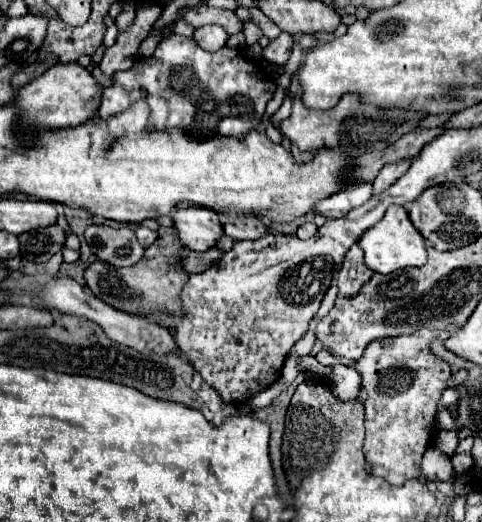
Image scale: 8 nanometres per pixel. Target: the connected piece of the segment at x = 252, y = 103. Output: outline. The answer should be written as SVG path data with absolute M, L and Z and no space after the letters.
M179 34L167 36L153 56L139 58L131 70L115 72L113 80L115 86L103 90L101 118L119 114L139 98L147 98L151 124L157 130L181 126L199 140L213 136L243 138L245 132L261 124L265 106L275 94L275 82L265 78L239 50L223 46L217 52L207 52L193 38Z

